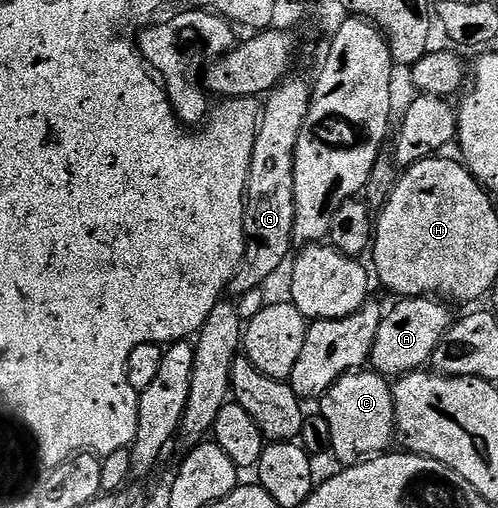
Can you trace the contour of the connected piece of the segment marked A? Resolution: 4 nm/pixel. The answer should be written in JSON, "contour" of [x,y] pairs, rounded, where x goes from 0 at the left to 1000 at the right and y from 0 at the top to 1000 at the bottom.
{"contour":[[[819,585],[797,594],[791,610],[767,626],[763,644],[751,661],[741,717],[749,732],[777,746],[797,746],[817,734],[837,734],[847,719],[869,705],[884,667],[904,650],[908,622],[886,591],[869,585]]]}

